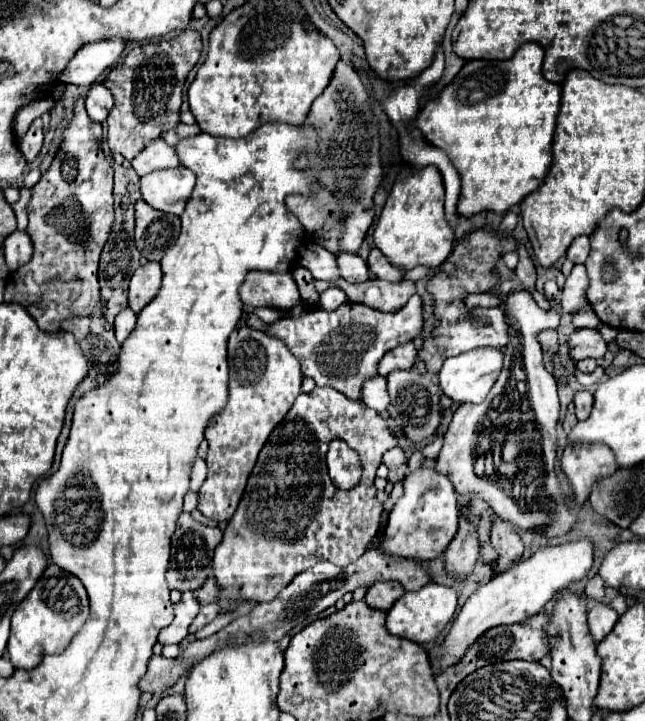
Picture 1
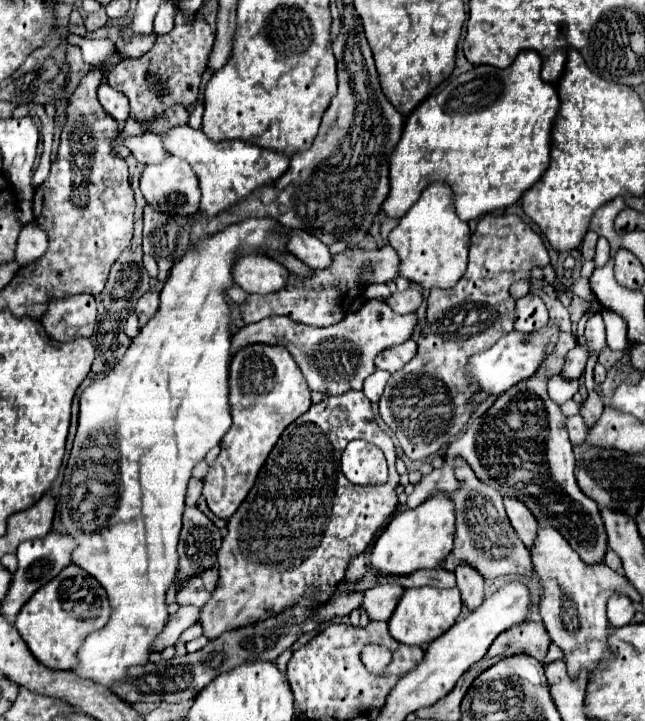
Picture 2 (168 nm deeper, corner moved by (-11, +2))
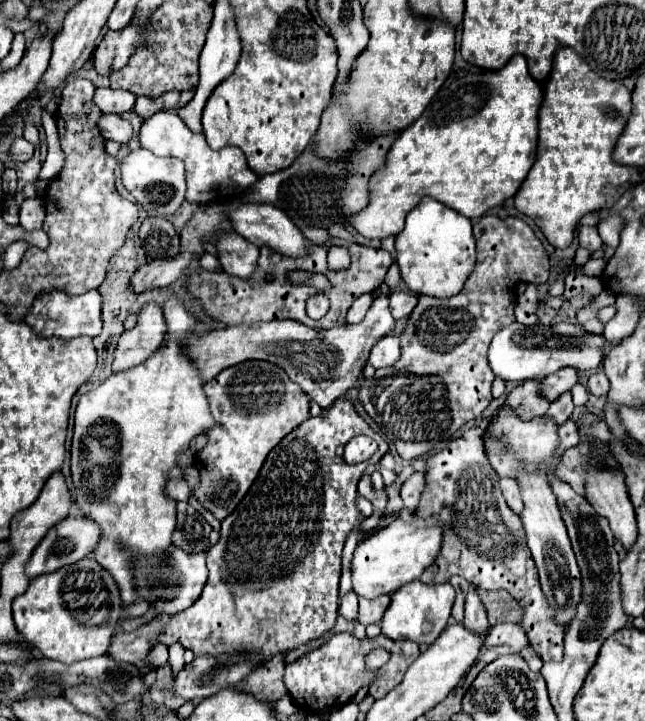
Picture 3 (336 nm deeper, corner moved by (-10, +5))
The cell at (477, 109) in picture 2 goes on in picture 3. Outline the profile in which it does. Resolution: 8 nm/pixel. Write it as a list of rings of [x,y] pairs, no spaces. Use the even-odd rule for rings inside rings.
[[[523,55],[511,57],[503,69],[469,73],[445,83],[431,99],[423,115],[403,129],[395,139],[395,145],[391,145],[391,153],[387,153],[387,169],[371,177],[371,201],[363,213],[351,217],[351,225],[367,239],[385,239],[389,235],[397,235],[403,229],[405,215],[419,203],[423,195],[441,201],[469,219],[481,217],[489,209],[503,205],[517,193],[535,163],[541,99],[543,87],[529,75],[527,59]]]

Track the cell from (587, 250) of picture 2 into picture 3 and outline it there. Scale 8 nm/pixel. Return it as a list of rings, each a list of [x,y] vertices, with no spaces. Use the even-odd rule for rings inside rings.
[[[583,225],[583,227],[579,229],[579,245],[585,247],[585,249],[589,249],[589,251],[601,249],[603,243],[601,243],[601,237],[599,237],[599,233],[597,233],[597,227],[587,227],[587,225]]]

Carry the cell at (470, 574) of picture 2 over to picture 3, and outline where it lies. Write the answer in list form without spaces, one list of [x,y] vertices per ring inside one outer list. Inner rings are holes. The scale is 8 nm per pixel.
[[[469,585],[469,593],[465,599],[465,619],[463,625],[475,633],[483,633],[483,629],[487,629],[489,621],[487,621],[487,611],[485,605],[477,593],[475,585]]]

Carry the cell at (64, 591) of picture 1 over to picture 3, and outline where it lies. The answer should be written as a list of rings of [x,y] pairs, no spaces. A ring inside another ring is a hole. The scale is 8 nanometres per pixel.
[[[85,557],[77,565],[63,567],[55,573],[49,573],[47,577],[37,577],[29,583],[27,591],[19,595],[19,599],[13,601],[13,619],[19,635],[37,651],[43,653],[47,659],[55,659],[61,663],[77,663],[83,659],[99,657],[107,653],[107,647],[111,643],[111,637],[115,633],[117,621],[121,619],[121,597],[115,581],[111,575],[91,557]]]

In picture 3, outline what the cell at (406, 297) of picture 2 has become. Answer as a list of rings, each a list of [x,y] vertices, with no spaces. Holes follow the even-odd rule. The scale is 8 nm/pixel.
[[[393,291],[389,295],[389,307],[391,307],[391,313],[395,319],[401,319],[401,317],[407,317],[413,307],[417,305],[417,295],[413,293],[403,293],[403,291]]]

